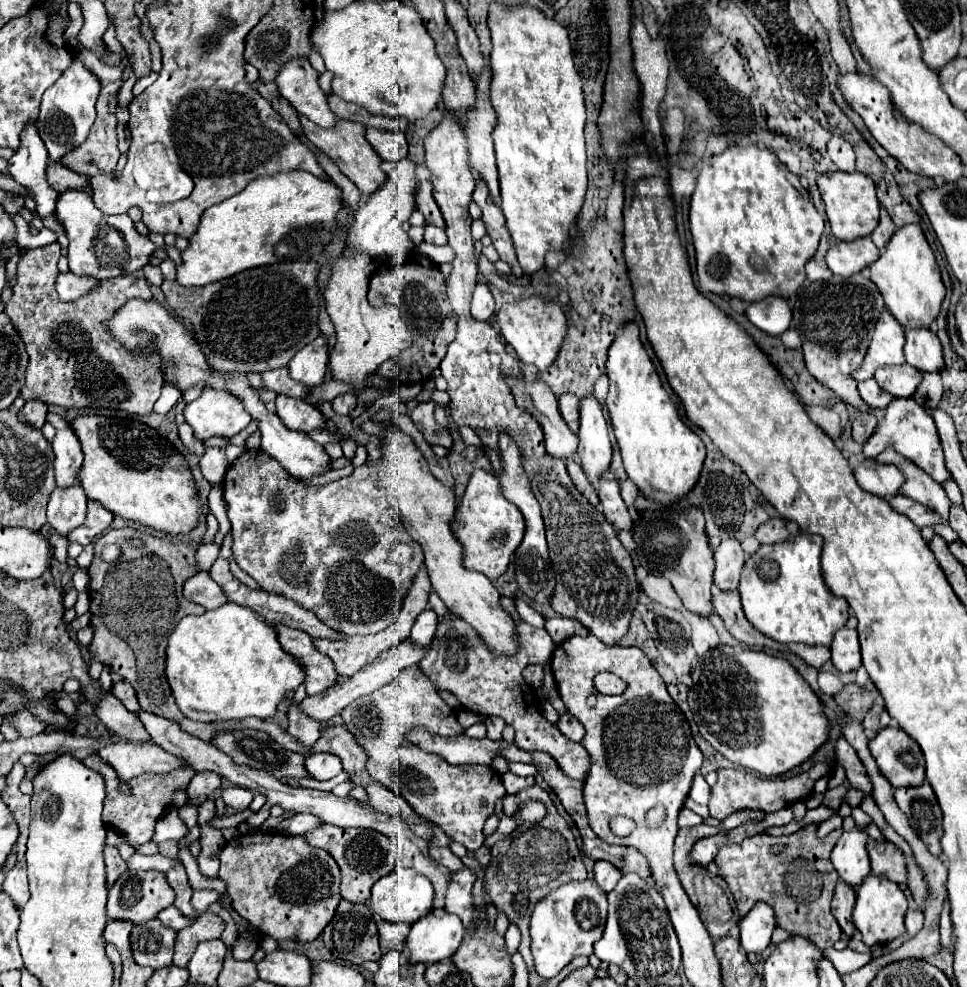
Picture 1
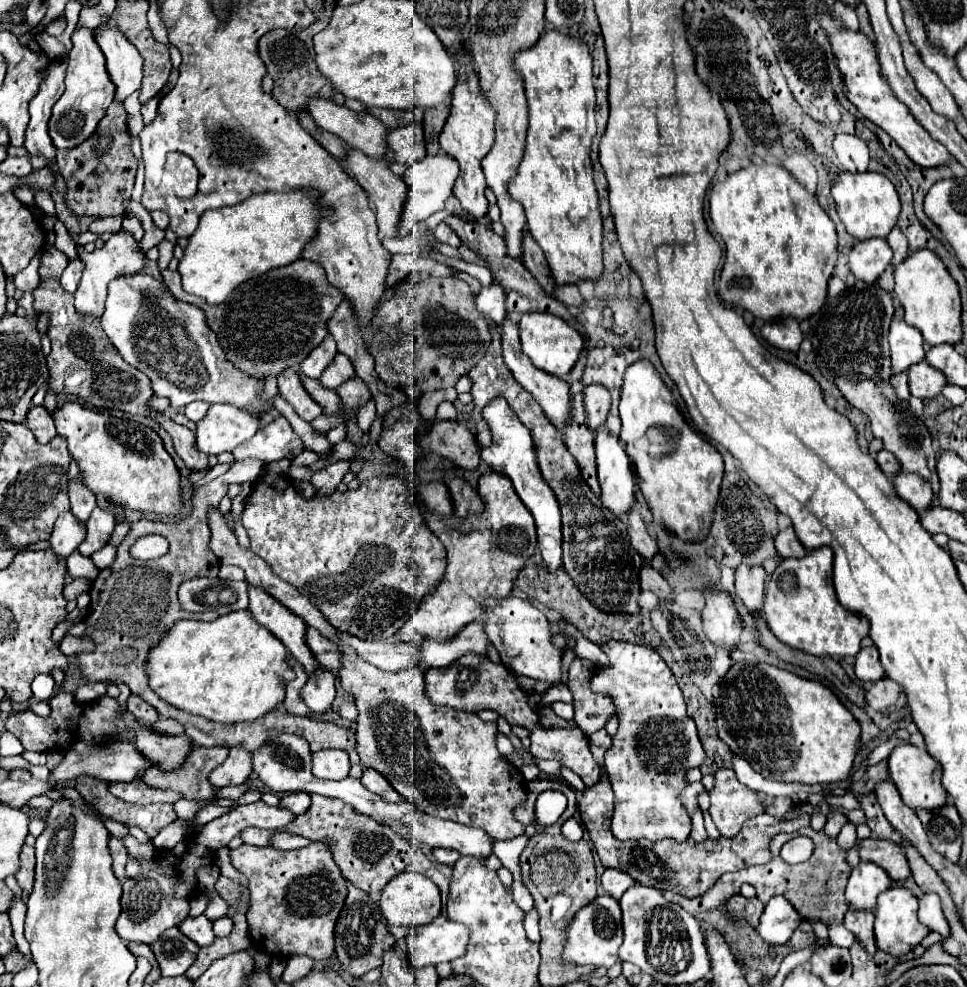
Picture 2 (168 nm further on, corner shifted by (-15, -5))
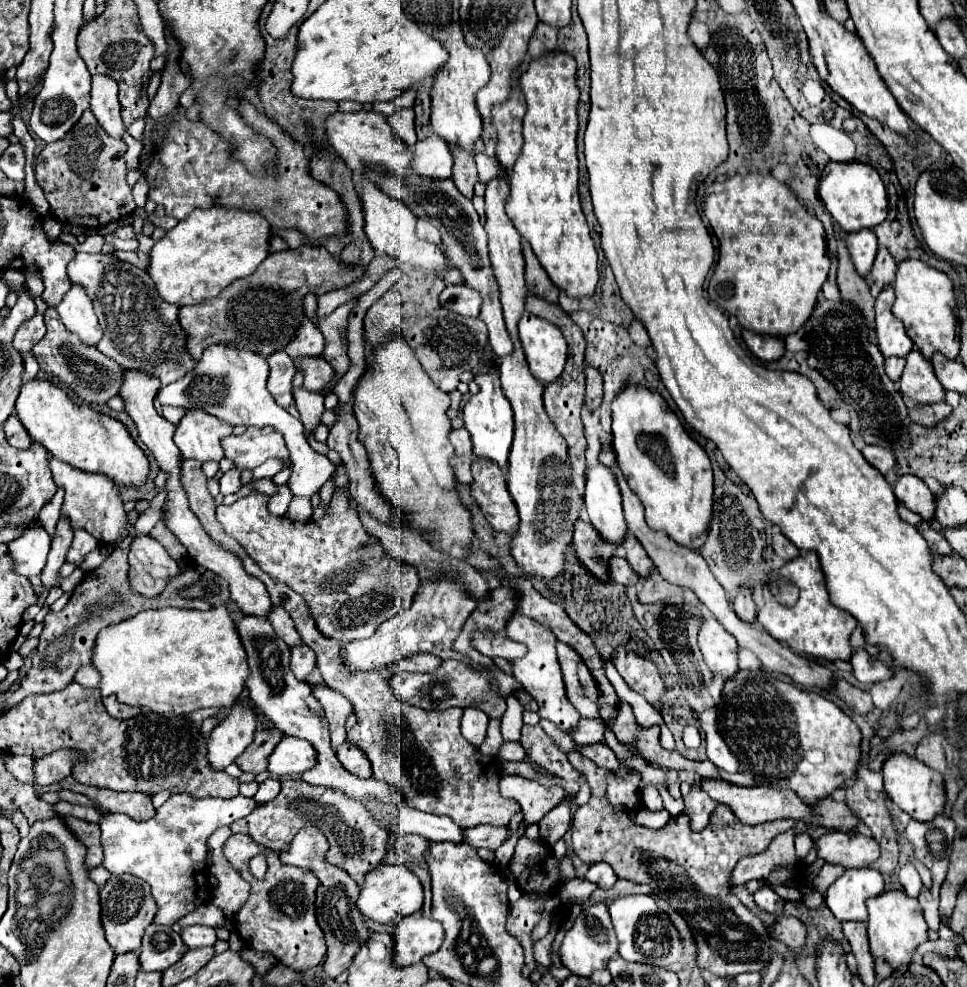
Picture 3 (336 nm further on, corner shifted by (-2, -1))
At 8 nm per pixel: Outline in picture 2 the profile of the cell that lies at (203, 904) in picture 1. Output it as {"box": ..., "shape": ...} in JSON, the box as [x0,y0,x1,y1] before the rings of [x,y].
{"box":[213,917,233,935],"shape":[[[221,917],[221,919],[215,919],[213,921],[213,931],[215,931],[215,935],[229,935],[231,933],[231,929],[233,929],[233,921],[231,919],[227,919],[227,917]]]}

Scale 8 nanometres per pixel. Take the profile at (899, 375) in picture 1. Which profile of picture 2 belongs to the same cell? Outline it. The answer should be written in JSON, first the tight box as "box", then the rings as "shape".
{"box":[907,361,945,399],"shape":[[[921,361],[917,365],[911,365],[907,369],[909,375],[909,389],[913,397],[921,397],[921,399],[929,399],[941,393],[941,389],[945,387],[945,375],[937,369],[933,369],[927,361]]]}

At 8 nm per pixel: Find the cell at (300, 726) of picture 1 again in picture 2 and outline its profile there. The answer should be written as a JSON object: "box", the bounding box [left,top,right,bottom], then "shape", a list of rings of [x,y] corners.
{"box":[301,669,335,719],"shape":[[[319,669],[313,679],[307,679],[307,685],[301,689],[301,699],[309,707],[311,717],[319,719],[325,715],[335,699],[335,677],[327,669]]]}

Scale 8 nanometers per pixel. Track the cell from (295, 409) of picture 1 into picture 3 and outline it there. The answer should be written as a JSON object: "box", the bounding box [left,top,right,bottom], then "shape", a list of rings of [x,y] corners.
{"box":[268,351,294,407],"shape":[[[274,351],[274,355],[268,357],[270,375],[268,375],[268,391],[274,395],[274,401],[280,407],[292,405],[292,379],[294,379],[294,363],[286,355],[286,351]]]}

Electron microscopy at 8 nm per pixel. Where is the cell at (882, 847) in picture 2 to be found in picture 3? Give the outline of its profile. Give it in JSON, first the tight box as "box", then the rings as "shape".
{"box":[814,831,880,869],"shape":[[[828,831],[814,841],[814,847],[818,849],[818,859],[832,865],[842,865],[844,869],[870,867],[870,863],[880,857],[878,843],[858,831]]]}

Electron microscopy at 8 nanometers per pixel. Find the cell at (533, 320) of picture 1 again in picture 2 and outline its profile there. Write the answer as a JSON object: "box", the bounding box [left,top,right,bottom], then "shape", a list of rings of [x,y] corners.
{"box":[519,313,585,377],"shape":[[[525,313],[519,321],[519,333],[521,333],[523,353],[531,359],[531,363],[537,369],[547,371],[557,377],[563,377],[565,373],[573,369],[573,365],[579,359],[581,349],[585,347],[583,335],[571,325],[567,325],[561,317],[555,317],[551,313]]]}

